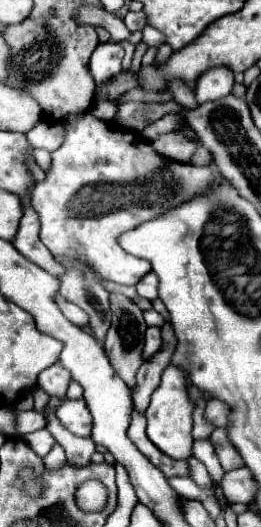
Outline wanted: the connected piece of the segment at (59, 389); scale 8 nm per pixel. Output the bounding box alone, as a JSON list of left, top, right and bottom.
[38,363,70,399]

